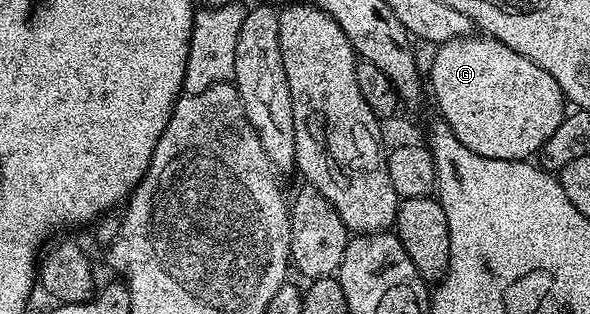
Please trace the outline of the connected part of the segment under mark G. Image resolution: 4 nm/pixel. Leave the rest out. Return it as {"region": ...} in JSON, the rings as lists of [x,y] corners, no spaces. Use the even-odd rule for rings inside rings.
{"region":[[[480,33],[439,44],[432,56],[430,74],[439,118],[478,157],[527,160],[562,125],[566,114],[562,89],[542,65]]]}

